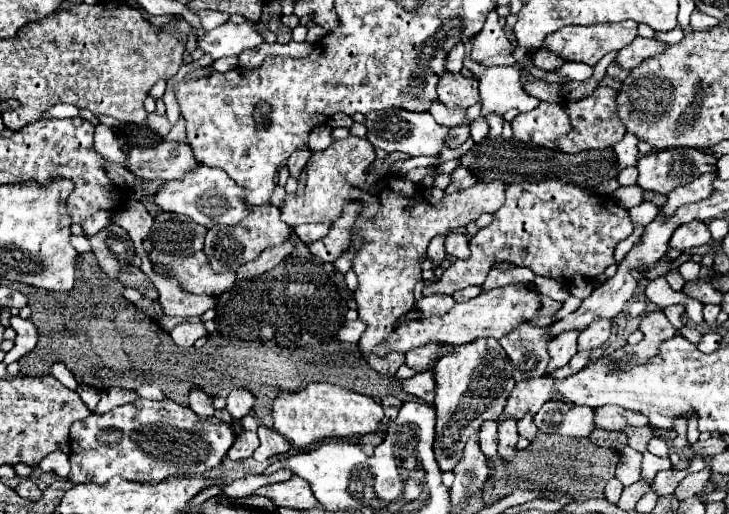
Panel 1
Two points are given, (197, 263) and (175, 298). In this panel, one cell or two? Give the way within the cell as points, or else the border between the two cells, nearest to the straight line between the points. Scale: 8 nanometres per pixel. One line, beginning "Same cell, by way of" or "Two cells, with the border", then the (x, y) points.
Two cells, with the border (168, 275), (170, 275), (174, 280), (176, 280), (176, 282), (180, 284), (180, 286), (186, 292), (191, 292), (194, 294), (205, 294), (217, 298)

